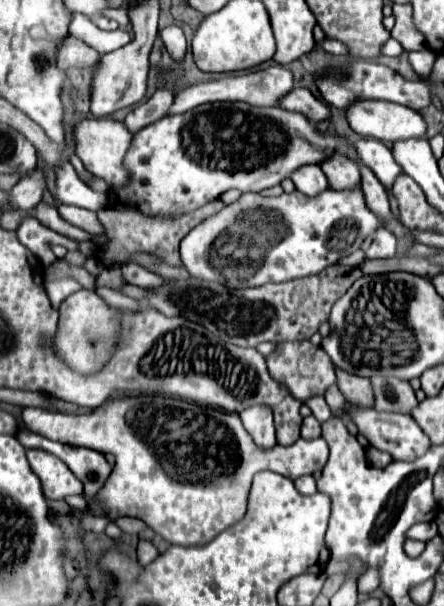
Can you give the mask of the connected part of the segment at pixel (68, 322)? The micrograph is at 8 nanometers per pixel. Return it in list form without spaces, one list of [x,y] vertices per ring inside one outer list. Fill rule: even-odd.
[[[81,288],[79,292],[67,296],[59,308],[59,330],[55,336],[57,354],[77,372],[91,374],[97,372],[115,350],[115,334],[119,330],[121,314],[109,308],[93,290]]]

